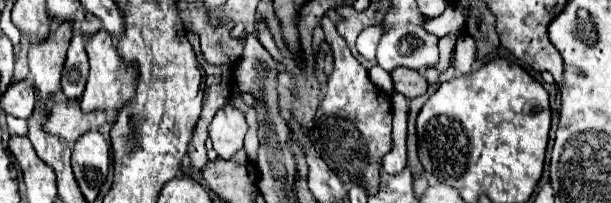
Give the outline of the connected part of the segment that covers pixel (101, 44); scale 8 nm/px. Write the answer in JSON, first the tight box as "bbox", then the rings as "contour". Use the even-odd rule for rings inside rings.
{"bbox":[80,30,138,112],"contour":[[[104,30],[96,32],[94,36],[88,36],[86,42],[88,58],[90,58],[90,76],[86,82],[86,90],[80,98],[80,108],[82,112],[92,112],[92,110],[122,110],[132,98],[134,90],[138,84],[138,74],[134,68],[126,66],[116,52],[112,44],[112,36],[106,34]]]}

